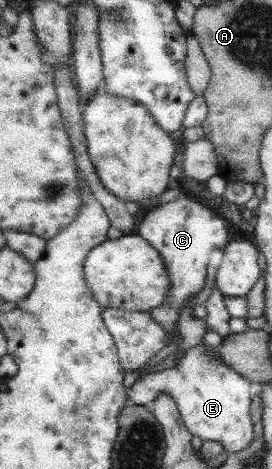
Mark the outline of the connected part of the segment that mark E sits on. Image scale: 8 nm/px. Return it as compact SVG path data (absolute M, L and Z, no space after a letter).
M205 344L184 354L178 367L168 366L144 374L128 391L131 403L151 406L158 396L168 394L175 399L184 424L194 435L206 440L221 442L228 453L246 450L254 440L254 422L250 416L250 404L256 386L237 370L226 365L222 357Z

